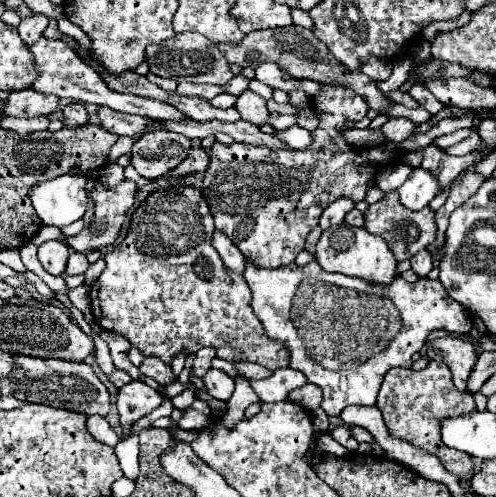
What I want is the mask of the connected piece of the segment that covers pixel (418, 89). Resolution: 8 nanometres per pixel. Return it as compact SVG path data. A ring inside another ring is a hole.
M421 83L415 84L408 92L429 114L437 114L443 110L441 102Z

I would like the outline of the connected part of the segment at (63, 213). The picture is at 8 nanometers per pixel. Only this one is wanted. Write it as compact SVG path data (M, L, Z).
M101 170L87 174L65 174L35 184L29 192L29 198L41 222L63 228L75 220L81 220L87 210L85 184L93 176L99 176L99 172Z

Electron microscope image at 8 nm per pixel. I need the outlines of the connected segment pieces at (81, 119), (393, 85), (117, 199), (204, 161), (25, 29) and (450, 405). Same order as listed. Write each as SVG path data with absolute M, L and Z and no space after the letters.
M67 104L63 110L63 124L67 128L79 128L79 126L85 126L87 120L89 120L89 110L83 106L83 104Z
M403 58L403 60L395 62L395 64L393 64L393 74L391 74L387 80L377 82L377 88L379 88L381 92L399 90L399 86L401 86L403 82L407 82L407 78L409 78L411 66L413 66L413 58Z
M123 180L121 184L117 186L105 186L103 182L95 182L93 184L93 190L89 192L89 198L93 200L95 204L95 212L93 212L93 218L91 222L75 236L65 236L65 242L69 248L73 248L75 252L81 252L81 254L87 254L87 252L93 252L93 250L103 250L107 246L111 246L121 228L123 228L123 222L127 218L127 214L133 212L133 206L135 206L135 194L137 194L137 184L131 182L131 180Z
M193 148L189 158L183 164L179 164L169 176L179 178L179 176L185 176L185 174L193 174L193 172L205 172L207 164L209 164L209 154L201 148Z
M37 14L37 16L21 20L21 24L17 26L17 30L19 30L19 36L21 36L23 44L27 44L27 46L35 44L41 38L43 30L47 28L47 24L49 24L49 20L43 14Z
M431 360L429 366L421 372L413 372L405 368L391 368L381 384L381 390L377 396L377 408L381 410L391 436L407 440L409 444L435 454L443 462L443 466L451 474L457 474L459 478L473 476L473 458L469 458L469 454L465 452L447 448L441 442L441 420L443 418L471 414L475 410L473 396L467 392L457 392L457 388L453 386L451 372L445 362Z

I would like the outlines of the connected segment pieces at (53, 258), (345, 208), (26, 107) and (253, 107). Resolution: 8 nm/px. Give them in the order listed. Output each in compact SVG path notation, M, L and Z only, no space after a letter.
M49 240L49 242L43 242L39 246L39 262L41 266L53 274L53 276L61 276L65 272L65 266L67 266L67 258L69 258L71 250L59 242L59 240Z
M339 198L339 200L335 200L333 204L329 204L329 206L325 208L321 220L319 220L321 230L327 230L327 228L333 226L333 224L341 224L341 222L345 220L345 214L351 212L353 208L355 208L355 202L349 200L349 198Z
M31 88L11 92L5 102L5 116L15 118L37 118L37 116L49 116L55 112L59 104L57 96L45 96Z
M249 88L241 92L241 96L237 98L235 108L239 110L243 120L247 120L247 122L251 122L255 126L265 124L265 120L269 118L269 112L265 108L265 100L259 94L255 94L253 90L249 90Z

